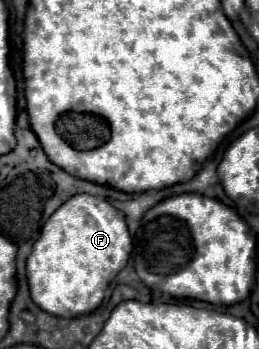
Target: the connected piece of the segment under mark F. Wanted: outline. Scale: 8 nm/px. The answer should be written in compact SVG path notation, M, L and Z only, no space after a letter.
M71 196L43 224L41 238L27 256L27 282L33 302L41 310L63 318L93 312L103 302L109 282L125 268L131 248L131 236L119 210L99 196Z

